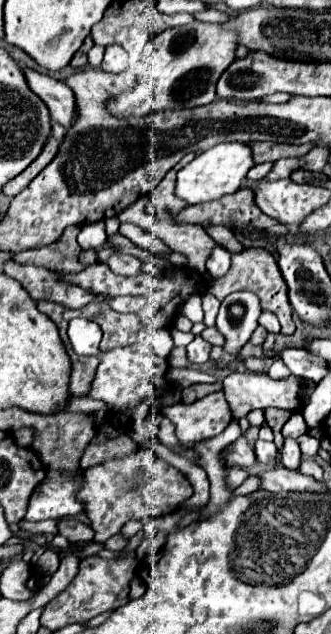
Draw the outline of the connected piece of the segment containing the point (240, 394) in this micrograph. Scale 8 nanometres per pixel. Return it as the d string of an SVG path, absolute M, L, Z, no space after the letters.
M266 371L262 373L232 373L224 381L224 395L230 405L230 411L236 419L246 417L254 409L266 409L266 407L276 407L276 409L286 409L286 411L298 411L302 407L302 395L298 395L300 389L300 379L290 375L286 379L274 381L268 377Z

